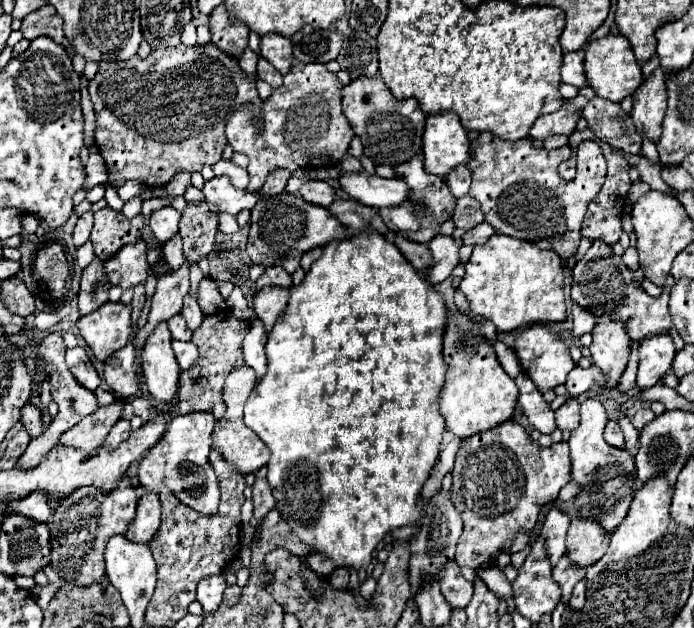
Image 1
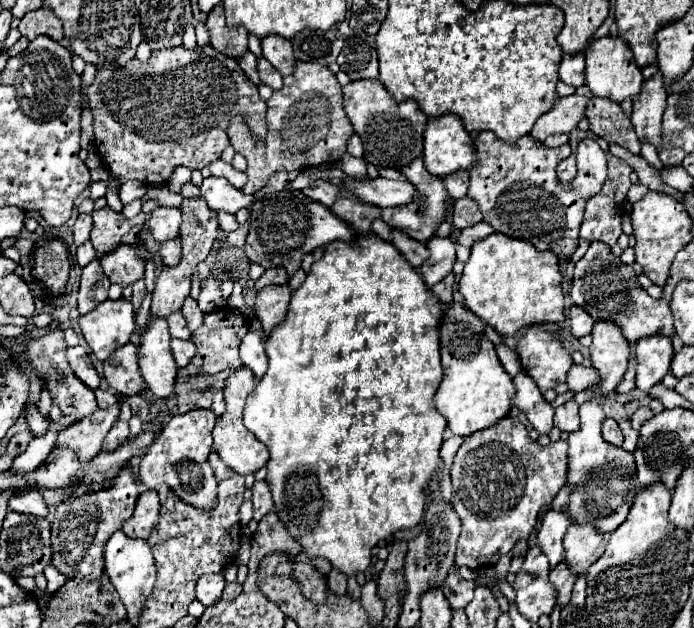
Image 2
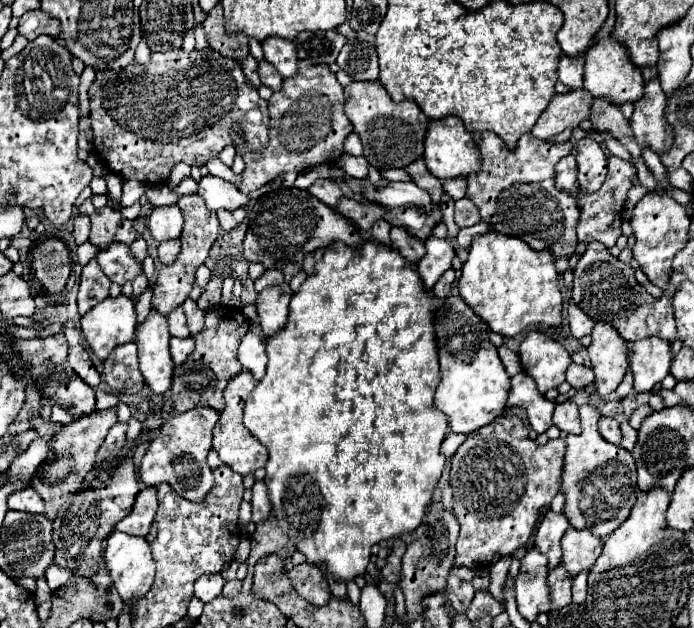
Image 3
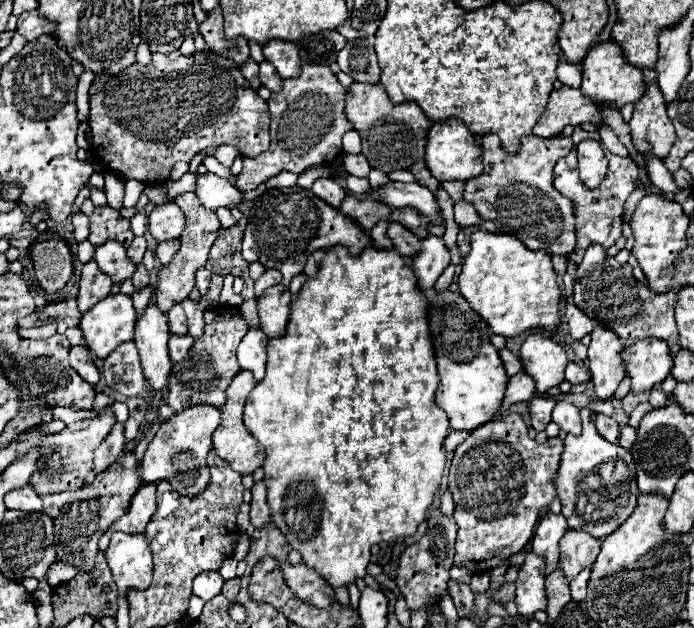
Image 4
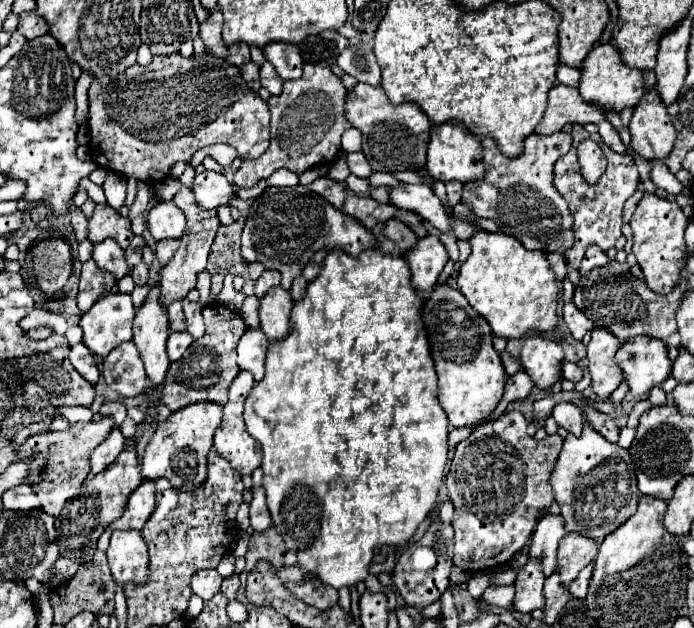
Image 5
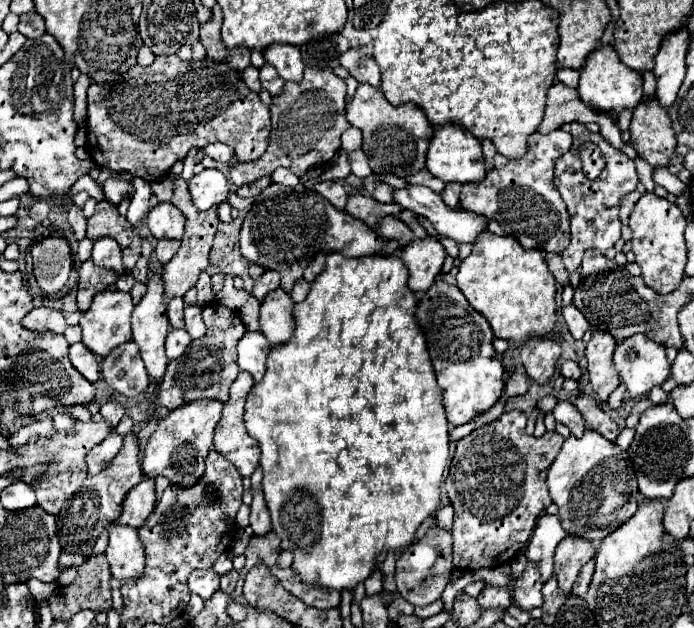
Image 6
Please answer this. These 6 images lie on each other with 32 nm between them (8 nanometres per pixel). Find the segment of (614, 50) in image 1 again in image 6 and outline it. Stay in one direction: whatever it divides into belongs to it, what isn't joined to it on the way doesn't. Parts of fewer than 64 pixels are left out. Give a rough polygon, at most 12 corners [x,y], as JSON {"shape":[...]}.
{"shape":[[598,46],[580,70],[588,106],[616,116],[642,100],[642,74]]}

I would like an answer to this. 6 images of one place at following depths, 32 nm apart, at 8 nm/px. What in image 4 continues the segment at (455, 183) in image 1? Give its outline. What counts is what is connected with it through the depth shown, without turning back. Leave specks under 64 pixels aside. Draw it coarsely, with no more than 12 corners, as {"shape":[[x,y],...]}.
{"shape":[[448,180],[442,186],[454,202],[462,200],[464,182]]}

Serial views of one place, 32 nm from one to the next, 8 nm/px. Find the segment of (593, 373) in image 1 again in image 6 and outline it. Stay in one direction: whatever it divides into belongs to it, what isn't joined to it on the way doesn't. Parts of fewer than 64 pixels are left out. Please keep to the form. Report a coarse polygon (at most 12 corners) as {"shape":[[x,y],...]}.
{"shape":[[566,360],[560,364],[560,374],[570,380],[580,380],[580,366]]}

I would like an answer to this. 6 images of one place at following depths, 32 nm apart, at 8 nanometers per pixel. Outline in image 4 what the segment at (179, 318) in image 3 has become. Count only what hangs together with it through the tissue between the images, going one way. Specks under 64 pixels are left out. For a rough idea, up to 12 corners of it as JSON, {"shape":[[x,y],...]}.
{"shape":[[180,304],[168,312],[172,334],[188,334],[186,316]]}

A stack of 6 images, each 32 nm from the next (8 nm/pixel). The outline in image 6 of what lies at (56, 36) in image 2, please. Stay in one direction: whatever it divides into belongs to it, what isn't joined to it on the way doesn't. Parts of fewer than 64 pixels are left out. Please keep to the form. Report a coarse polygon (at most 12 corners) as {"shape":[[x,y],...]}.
{"shape":[[36,12],[20,16],[18,32],[26,38],[46,34]]}

